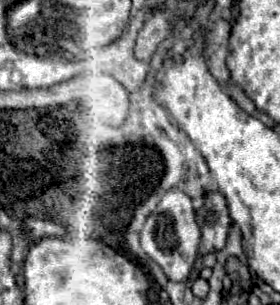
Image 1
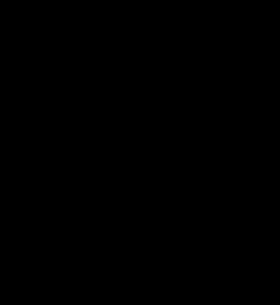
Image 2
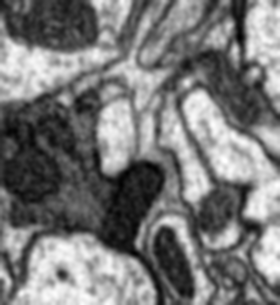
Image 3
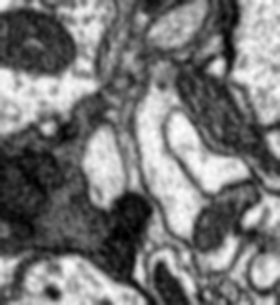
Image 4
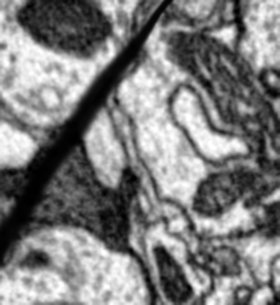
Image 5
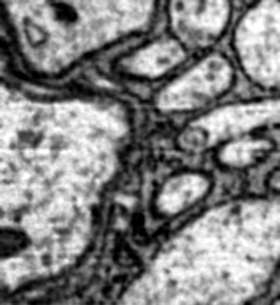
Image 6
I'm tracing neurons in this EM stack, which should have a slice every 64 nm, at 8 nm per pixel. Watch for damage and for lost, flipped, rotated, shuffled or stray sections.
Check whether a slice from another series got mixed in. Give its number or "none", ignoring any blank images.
6

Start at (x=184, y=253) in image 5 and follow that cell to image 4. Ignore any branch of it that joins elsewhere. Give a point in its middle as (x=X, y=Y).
(x=176, y=296)

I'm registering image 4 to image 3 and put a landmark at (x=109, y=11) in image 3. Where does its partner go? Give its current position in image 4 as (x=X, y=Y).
(x=85, y=39)

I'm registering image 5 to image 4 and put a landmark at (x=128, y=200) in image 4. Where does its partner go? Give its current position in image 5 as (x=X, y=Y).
(x=123, y=166)

